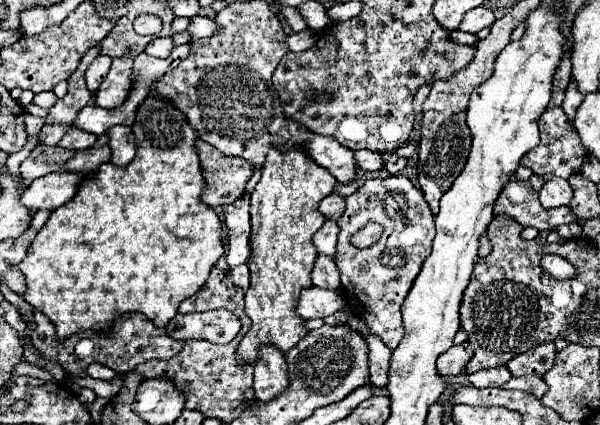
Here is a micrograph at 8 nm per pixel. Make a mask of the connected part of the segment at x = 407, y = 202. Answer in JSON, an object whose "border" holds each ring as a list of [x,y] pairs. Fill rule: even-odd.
{"border":[[[403,175],[385,179],[367,179],[353,195],[345,197],[345,213],[337,219],[339,241],[335,263],[341,271],[341,285],[349,309],[367,323],[371,333],[379,335],[381,341],[395,349],[403,339],[401,305],[419,273],[419,267],[431,253],[431,241],[435,237],[433,213],[421,191]],[[367,223],[379,223],[383,233],[371,247],[359,249],[351,243],[353,233],[363,229]]]}

